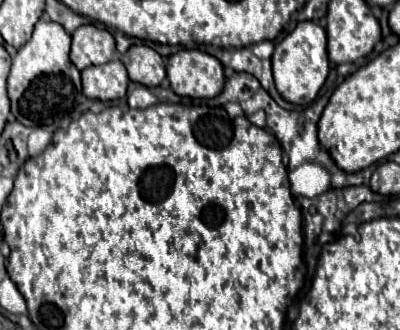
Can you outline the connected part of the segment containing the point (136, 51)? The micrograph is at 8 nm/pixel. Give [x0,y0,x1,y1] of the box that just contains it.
[120,46,166,88]

